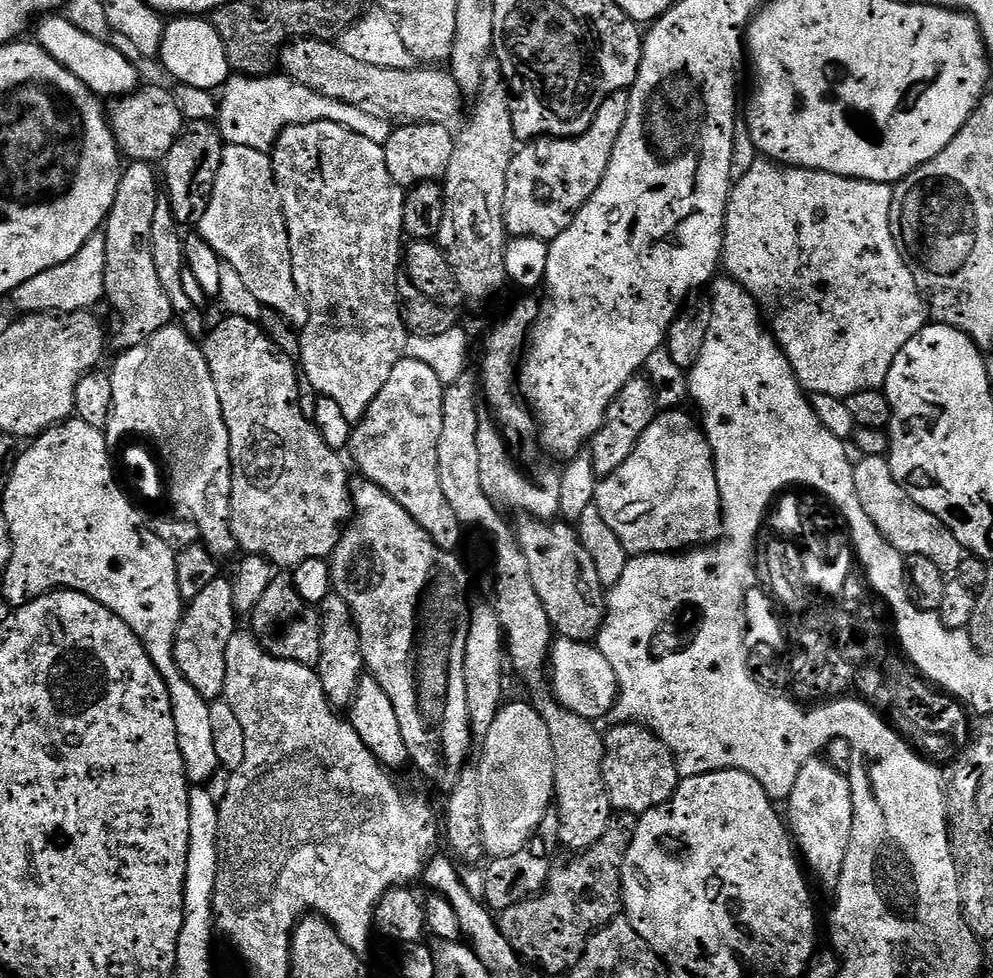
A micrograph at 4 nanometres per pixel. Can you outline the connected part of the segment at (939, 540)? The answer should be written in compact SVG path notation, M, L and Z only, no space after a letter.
M865 456L855 461L854 490L858 490L858 502L862 502L862 510L866 510L866 514L870 516L870 522L874 522L874 526L882 533L885 540L893 544L901 554L905 557L921 556L922 558L930 558L930 562L934 562L934 566L938 566L938 570L945 574L959 573L962 562L966 558L966 553L962 545L958 542L958 538L954 538L952 531L938 518L934 518L934 514L930 514L926 510L919 508L905 494L904 488L894 478L894 474L890 470L885 457Z

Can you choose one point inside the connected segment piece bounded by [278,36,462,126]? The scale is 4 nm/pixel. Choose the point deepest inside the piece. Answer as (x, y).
(420, 94)

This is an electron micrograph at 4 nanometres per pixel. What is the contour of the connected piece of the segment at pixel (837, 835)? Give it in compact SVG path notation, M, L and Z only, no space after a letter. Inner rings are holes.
M824 758L810 759L802 770L798 770L798 778L786 797L787 804L786 824L807 871L810 876L812 871L813 878L822 887L835 889L846 860L848 843L852 841L854 802L851 779L832 768Z

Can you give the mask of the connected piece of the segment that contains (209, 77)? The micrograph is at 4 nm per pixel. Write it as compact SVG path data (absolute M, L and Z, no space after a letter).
M202 16L175 17L167 21L160 42L158 60L174 79L190 87L189 89L194 92L198 89L211 92L221 89L232 72L221 36L211 21Z

